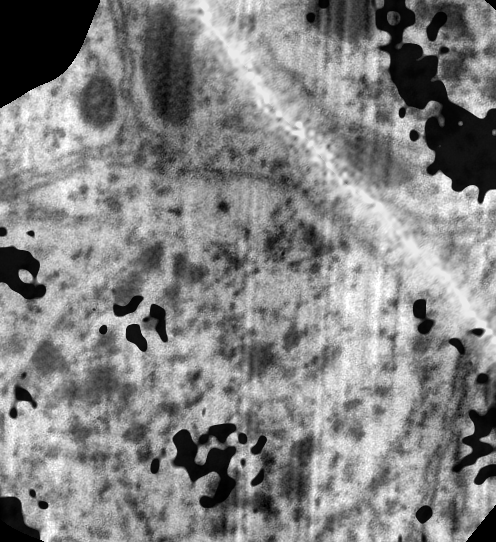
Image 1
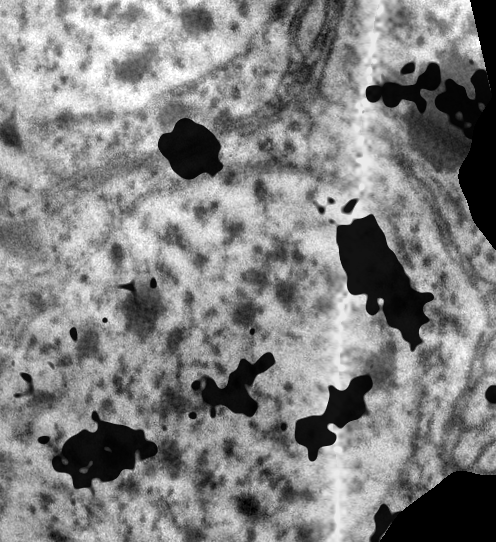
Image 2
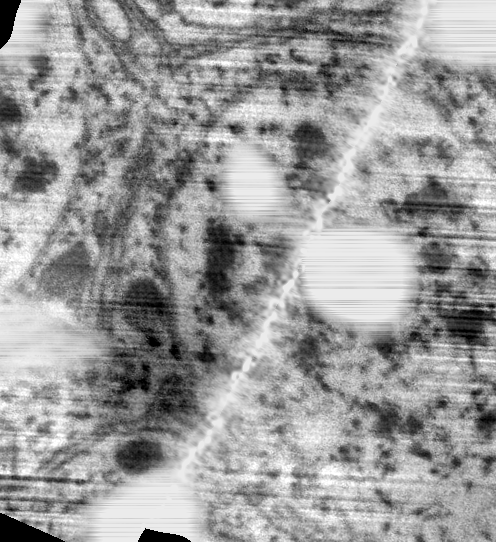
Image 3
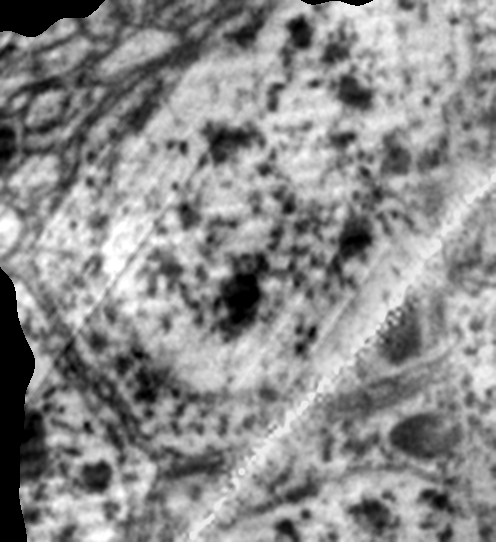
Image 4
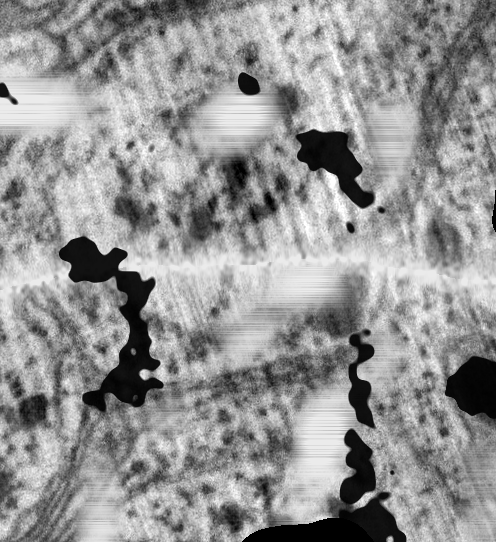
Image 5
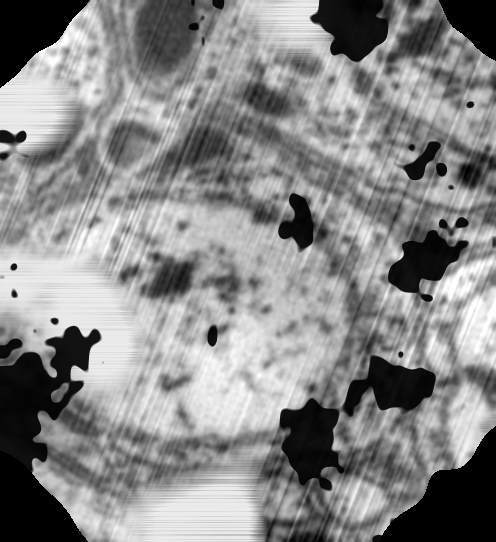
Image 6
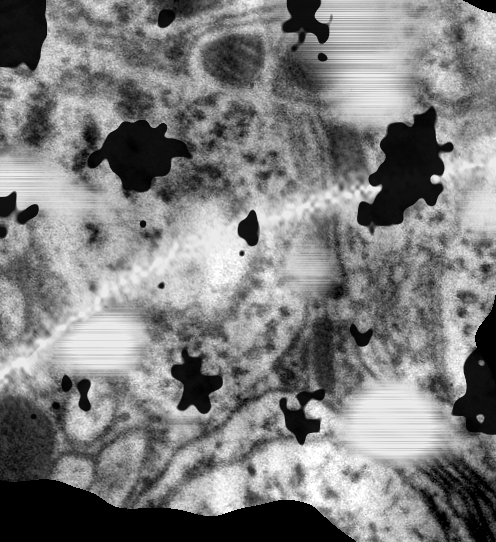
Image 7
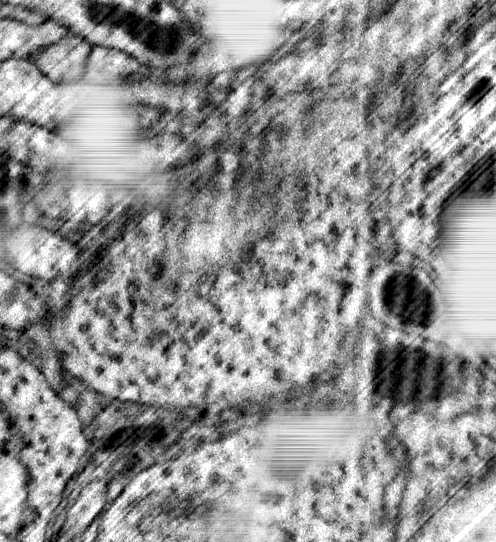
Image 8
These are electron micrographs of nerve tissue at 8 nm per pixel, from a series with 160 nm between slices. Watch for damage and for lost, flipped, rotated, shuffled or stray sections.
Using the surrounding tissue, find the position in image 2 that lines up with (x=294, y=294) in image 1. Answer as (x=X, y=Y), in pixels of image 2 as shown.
(x=228, y=262)

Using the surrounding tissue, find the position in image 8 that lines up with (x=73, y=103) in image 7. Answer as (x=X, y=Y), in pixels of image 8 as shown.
(x=316, y=155)

